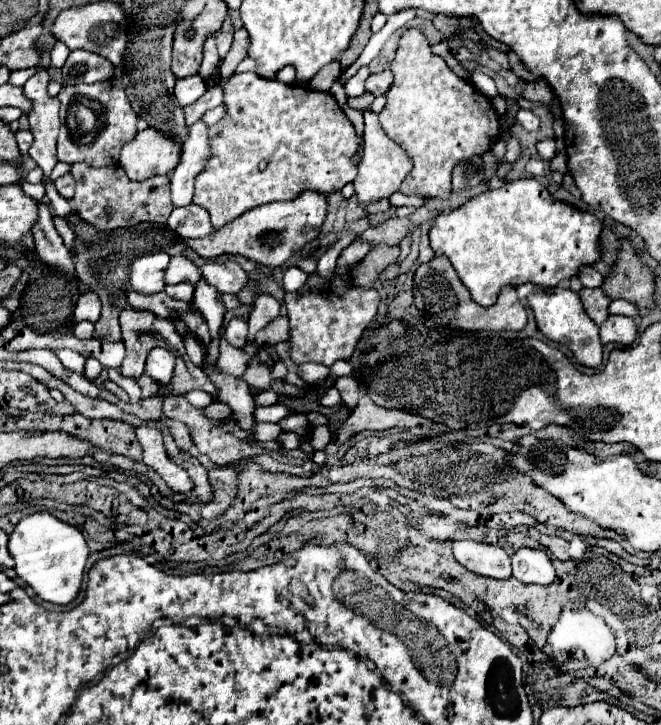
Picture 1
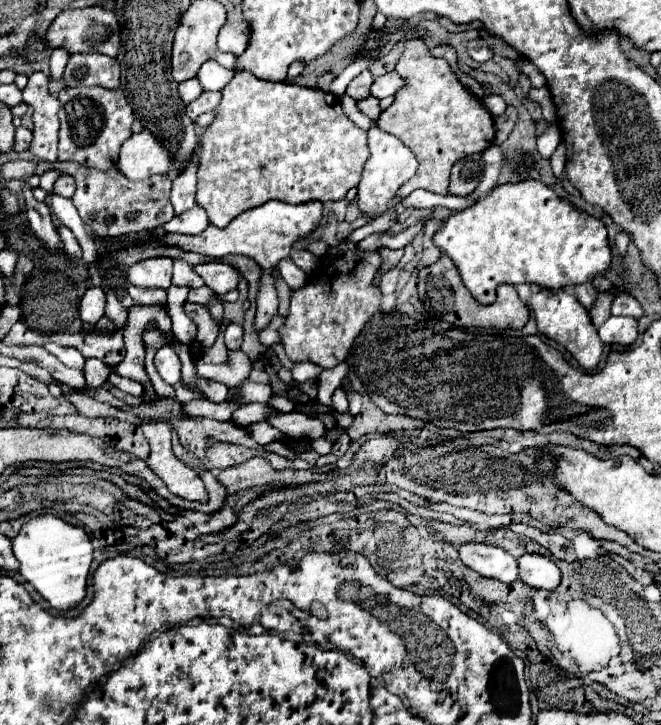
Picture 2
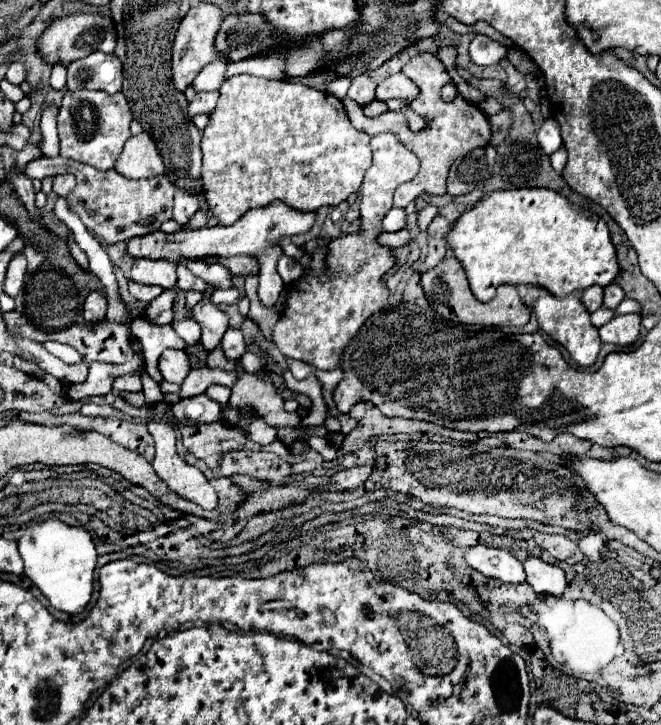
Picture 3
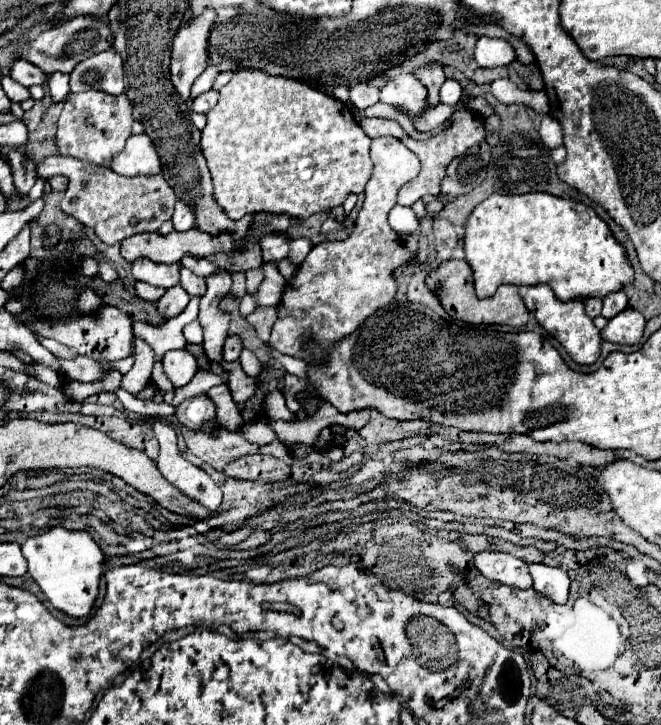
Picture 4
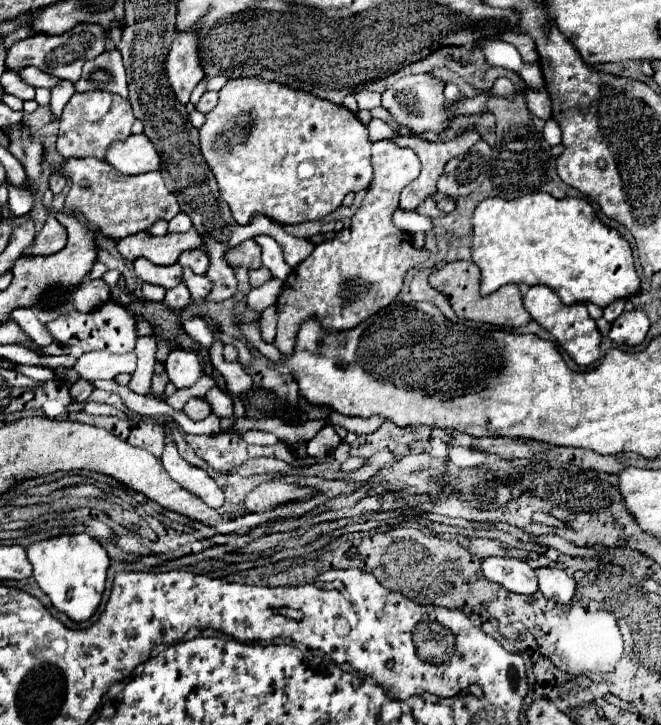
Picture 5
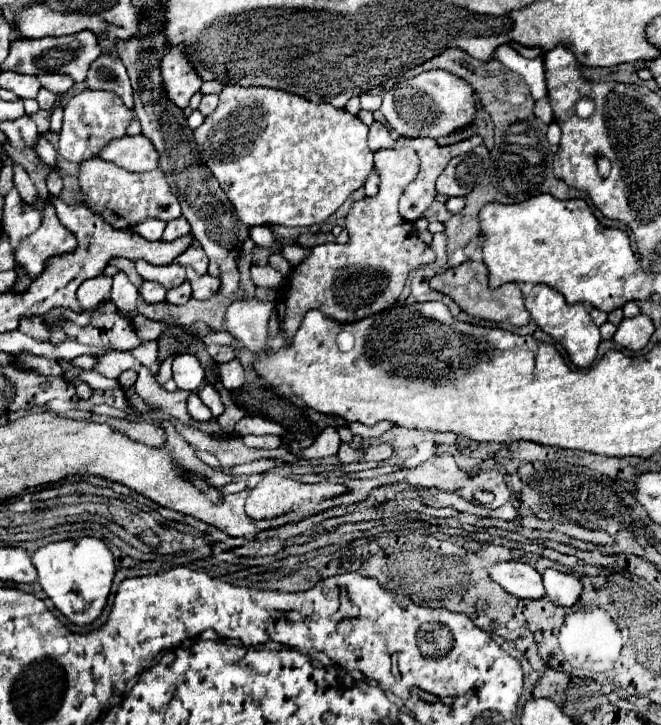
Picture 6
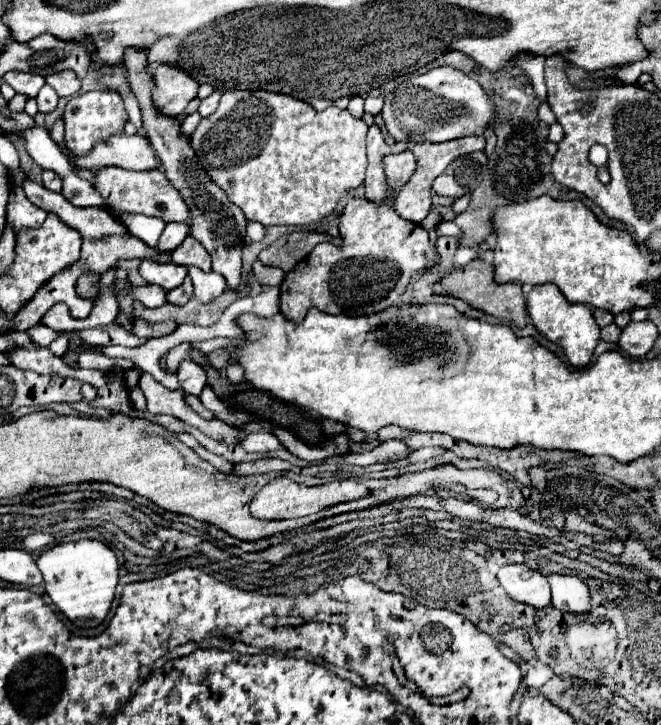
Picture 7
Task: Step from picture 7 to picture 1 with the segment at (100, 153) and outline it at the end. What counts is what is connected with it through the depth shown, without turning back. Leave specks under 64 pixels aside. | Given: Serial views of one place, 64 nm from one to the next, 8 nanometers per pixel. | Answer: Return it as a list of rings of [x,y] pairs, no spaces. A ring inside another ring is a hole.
[[[146,128],[124,144],[120,152],[120,166],[130,180],[148,180],[152,176],[168,176],[180,162],[182,148],[160,136],[154,128]]]

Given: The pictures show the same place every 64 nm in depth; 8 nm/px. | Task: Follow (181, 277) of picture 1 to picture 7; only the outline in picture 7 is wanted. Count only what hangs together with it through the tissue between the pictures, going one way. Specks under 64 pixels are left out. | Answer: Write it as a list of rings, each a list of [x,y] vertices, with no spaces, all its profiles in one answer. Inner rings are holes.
[[[188,268],[194,284],[194,296],[200,302],[210,302],[228,290],[226,278],[218,272],[202,272],[200,268]]]

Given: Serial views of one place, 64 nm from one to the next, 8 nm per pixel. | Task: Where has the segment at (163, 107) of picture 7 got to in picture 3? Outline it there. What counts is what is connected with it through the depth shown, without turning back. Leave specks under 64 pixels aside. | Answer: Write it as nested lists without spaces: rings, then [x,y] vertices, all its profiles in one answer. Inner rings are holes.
[[[200,2],[180,22],[180,28],[174,38],[174,48],[172,48],[172,80],[180,92],[184,92],[192,84],[196,74],[212,60],[226,62],[226,55],[216,52],[216,48],[214,48],[214,36],[216,36],[220,22],[222,22],[222,10],[210,2]]]

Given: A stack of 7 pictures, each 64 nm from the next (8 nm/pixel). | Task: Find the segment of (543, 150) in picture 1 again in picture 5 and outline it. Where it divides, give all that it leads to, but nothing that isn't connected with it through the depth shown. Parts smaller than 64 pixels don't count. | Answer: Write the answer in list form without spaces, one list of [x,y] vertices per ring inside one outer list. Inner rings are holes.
[[[546,120],[546,126],[544,126],[544,140],[550,144],[550,146],[556,146],[562,142],[562,132],[560,132],[560,126],[556,124],[556,120]]]

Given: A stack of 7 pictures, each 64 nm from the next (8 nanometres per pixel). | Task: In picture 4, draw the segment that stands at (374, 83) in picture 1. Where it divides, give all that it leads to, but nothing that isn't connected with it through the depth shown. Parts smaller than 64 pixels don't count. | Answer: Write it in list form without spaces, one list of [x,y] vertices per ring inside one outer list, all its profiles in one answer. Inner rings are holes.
[[[400,74],[380,90],[380,102],[404,108],[410,118],[420,118],[428,110],[428,90],[414,74]]]

